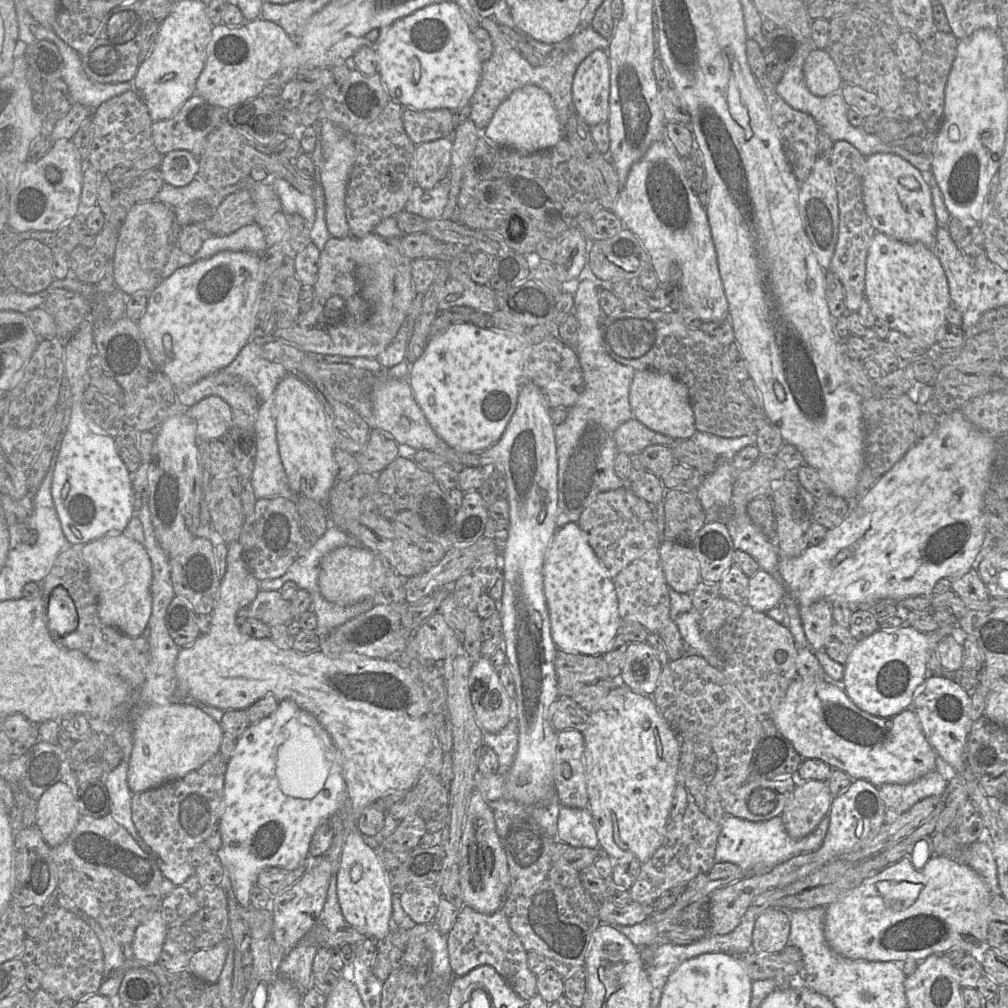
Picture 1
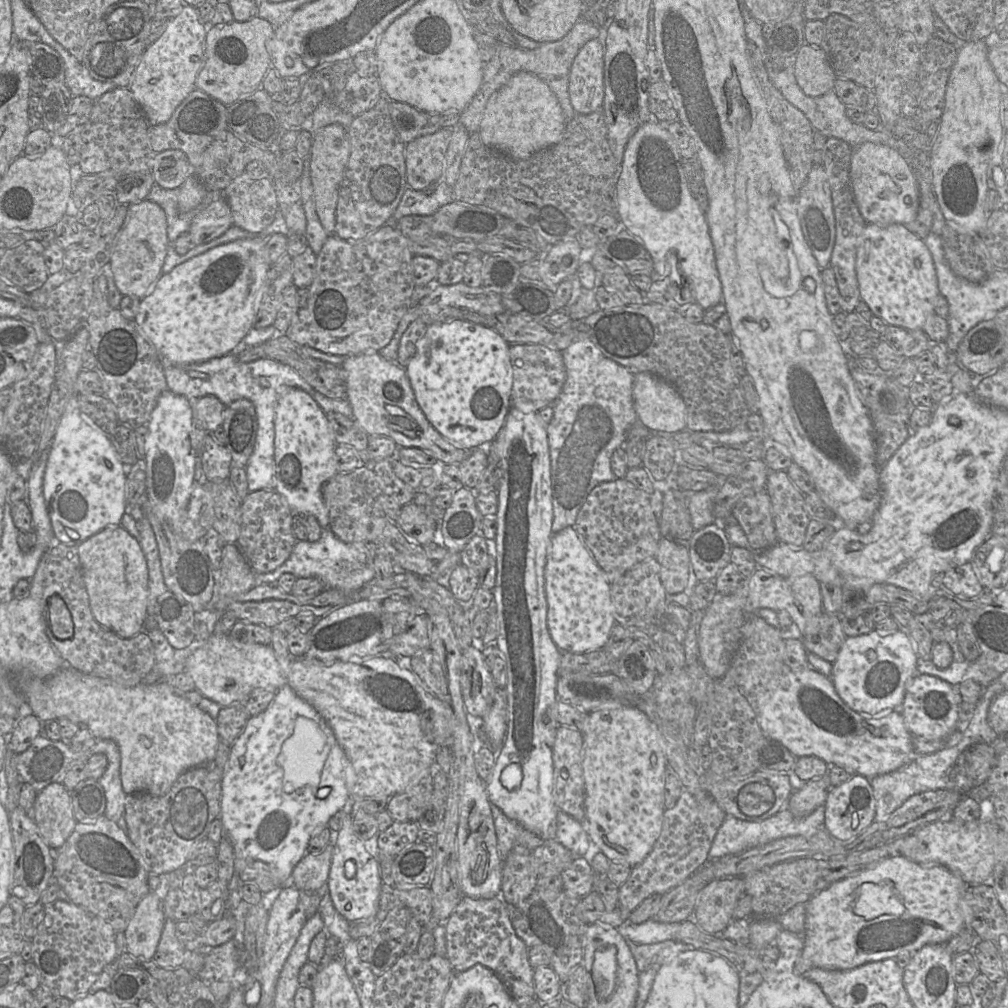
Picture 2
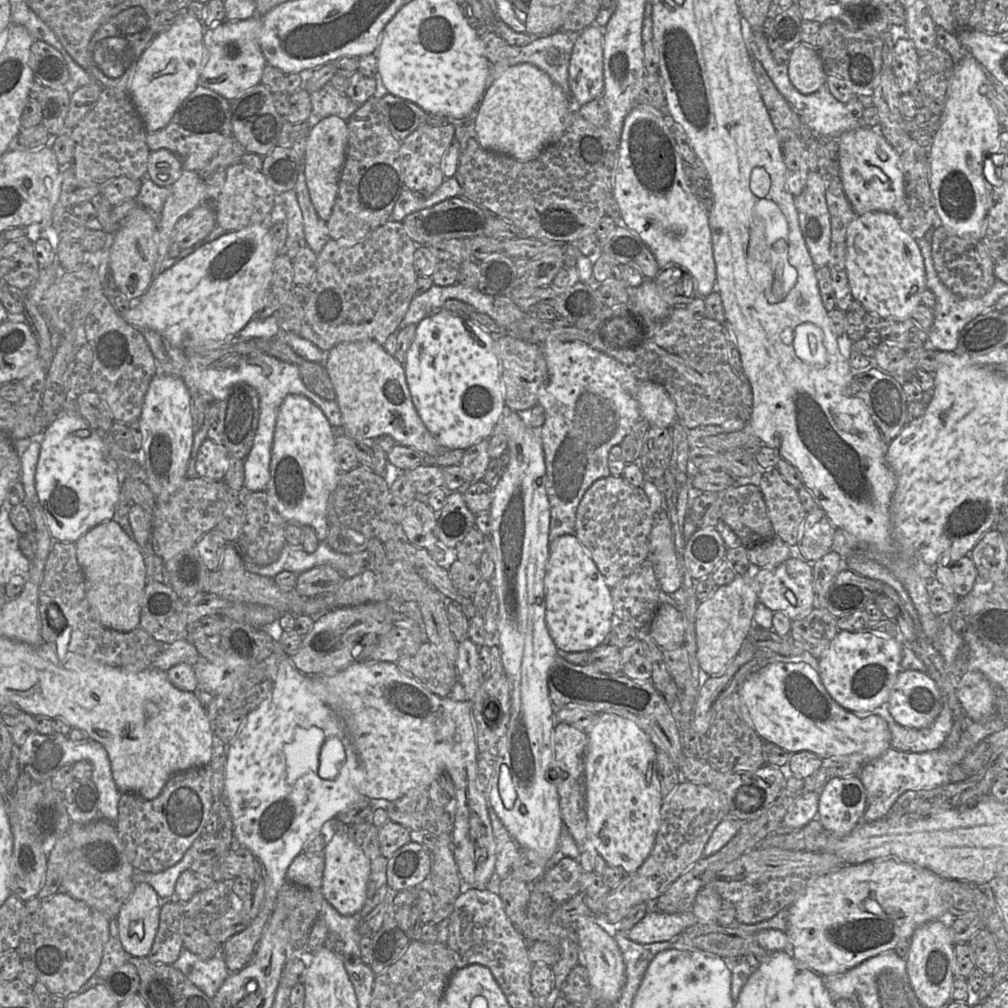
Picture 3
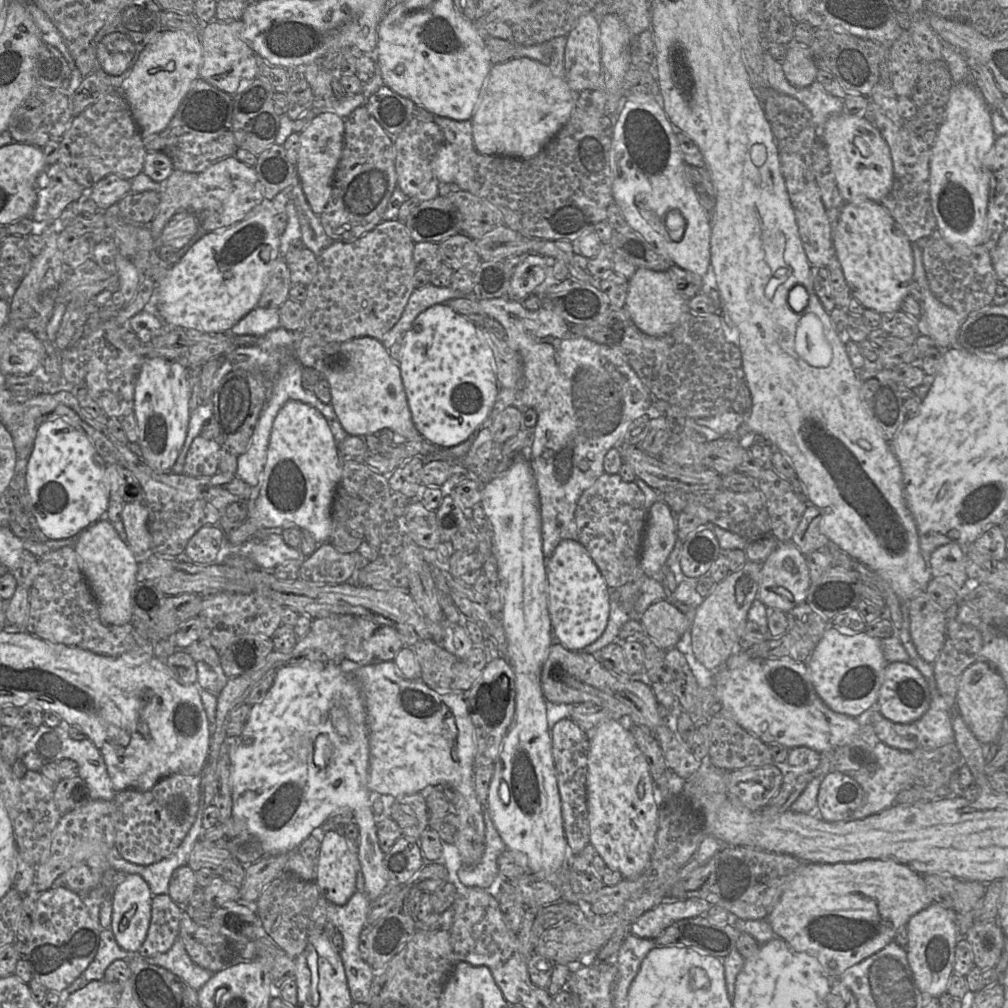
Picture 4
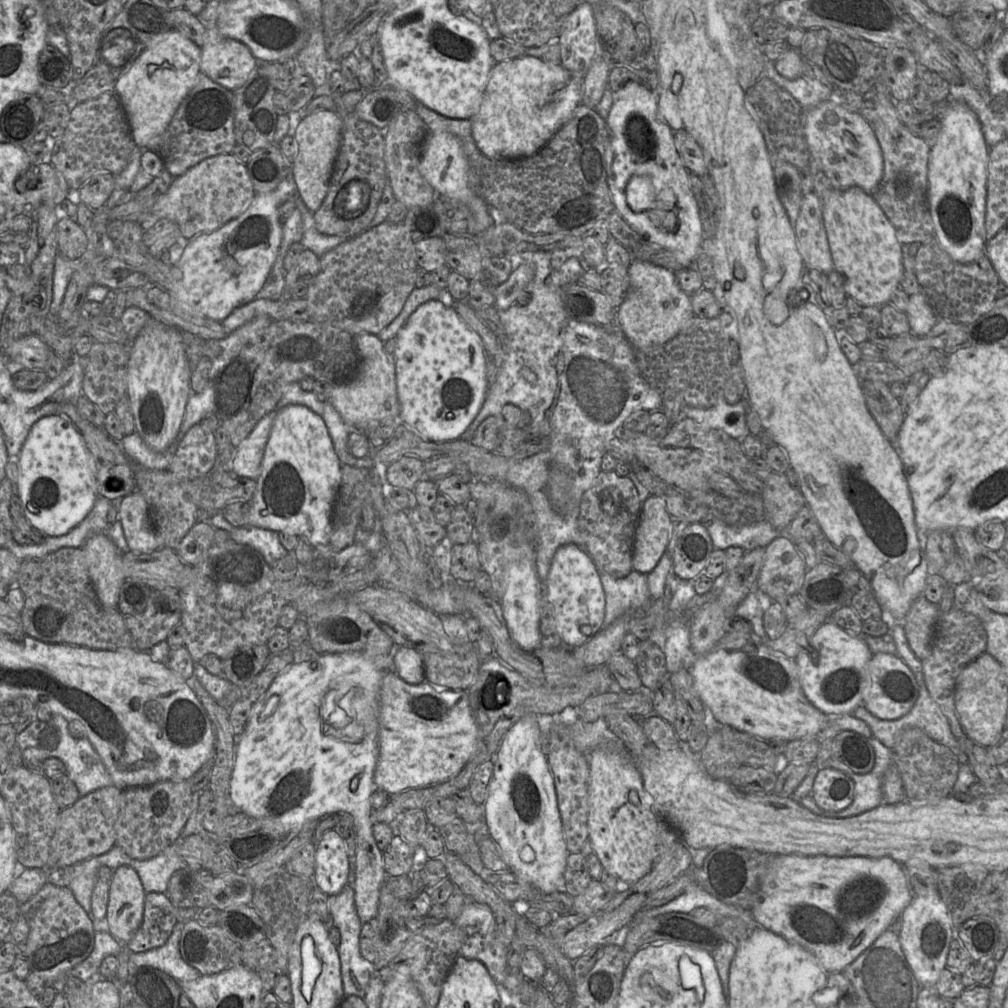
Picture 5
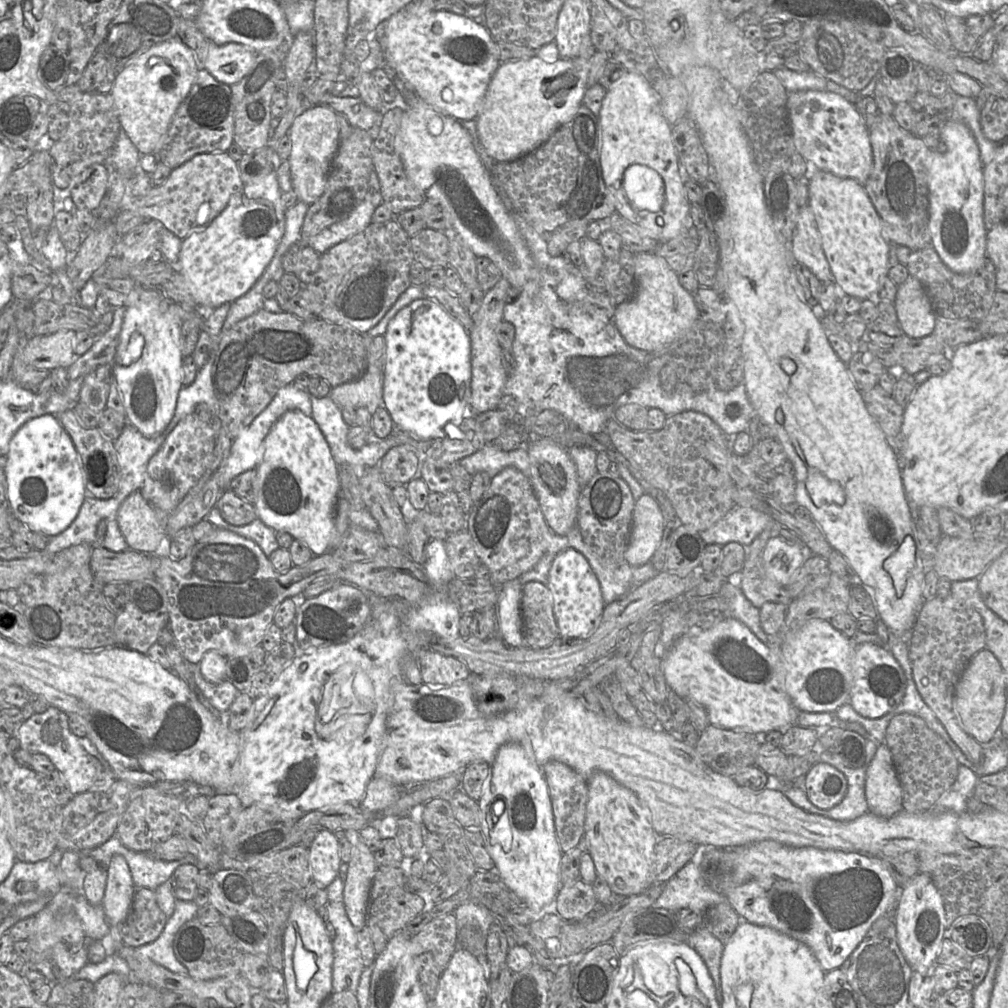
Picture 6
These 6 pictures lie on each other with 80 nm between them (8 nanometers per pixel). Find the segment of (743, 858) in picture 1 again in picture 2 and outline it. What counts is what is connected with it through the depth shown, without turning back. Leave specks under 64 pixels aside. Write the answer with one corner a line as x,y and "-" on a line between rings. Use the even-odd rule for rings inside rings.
823,805
817,807
811,814
803,818
796,818
788,809
782,809
777,814
760,822
745,821
726,815
711,845
709,858
713,860
736,855
779,838
813,833
817,827
824,823
824,819
825,808

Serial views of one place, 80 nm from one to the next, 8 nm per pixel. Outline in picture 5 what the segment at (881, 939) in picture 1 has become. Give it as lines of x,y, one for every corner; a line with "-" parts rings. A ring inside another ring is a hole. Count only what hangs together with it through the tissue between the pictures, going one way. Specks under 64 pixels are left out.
798,854
776,855
772,864
761,875
759,893
754,906
750,911
758,927
765,928
785,939
804,948
816,957
822,967
829,973
844,972
865,949
867,949
884,931
890,928
892,922
901,915
903,910
911,903
913,893
906,875
896,860
891,857
831,857
824,855
803,856

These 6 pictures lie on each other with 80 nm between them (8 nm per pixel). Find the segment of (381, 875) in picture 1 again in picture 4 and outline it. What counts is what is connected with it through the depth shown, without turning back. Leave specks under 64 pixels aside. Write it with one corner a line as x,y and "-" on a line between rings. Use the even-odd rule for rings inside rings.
325,830
320,841
314,883
328,902
345,905
356,891
357,854
349,849
344,833

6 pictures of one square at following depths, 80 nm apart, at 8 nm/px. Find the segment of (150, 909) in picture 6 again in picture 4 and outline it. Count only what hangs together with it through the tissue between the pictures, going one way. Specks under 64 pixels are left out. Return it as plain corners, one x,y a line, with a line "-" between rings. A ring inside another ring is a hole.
168,894
155,895
152,899
151,922
147,936
138,953
144,958
165,953
179,937
180,925
186,912

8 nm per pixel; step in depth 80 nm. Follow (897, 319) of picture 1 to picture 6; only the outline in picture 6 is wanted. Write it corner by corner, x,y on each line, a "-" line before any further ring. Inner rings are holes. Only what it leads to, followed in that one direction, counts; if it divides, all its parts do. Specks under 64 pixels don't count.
814,170
809,177
808,205
815,216
822,248
840,293
860,300
874,298
888,277
890,243
882,236
882,220
864,186
852,178

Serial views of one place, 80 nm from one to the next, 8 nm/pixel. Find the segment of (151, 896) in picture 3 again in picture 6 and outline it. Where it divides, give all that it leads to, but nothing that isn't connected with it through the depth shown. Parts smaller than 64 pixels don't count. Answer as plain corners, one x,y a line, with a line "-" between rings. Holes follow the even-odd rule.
114,855
107,868
108,879
102,902
109,925
121,925
128,917
136,891
130,868
122,855

